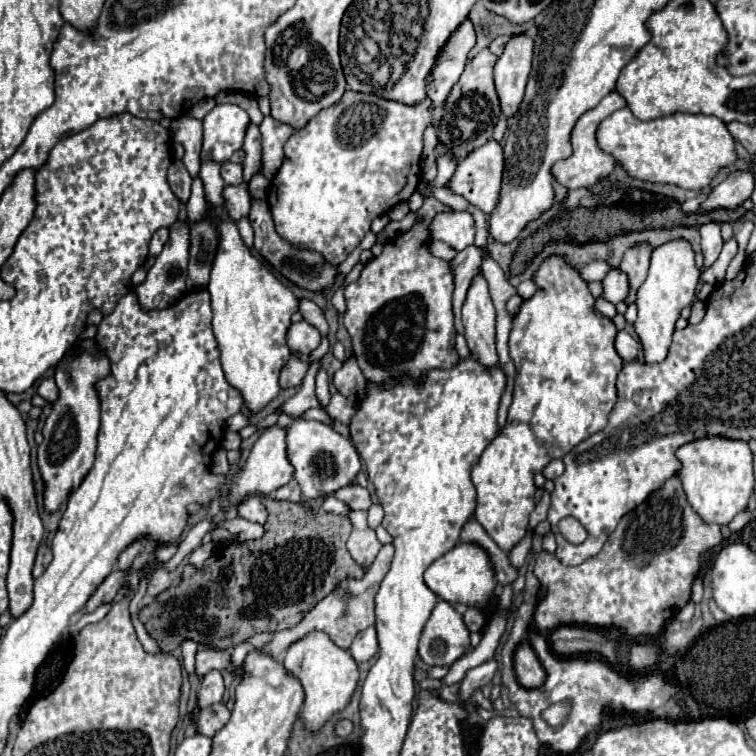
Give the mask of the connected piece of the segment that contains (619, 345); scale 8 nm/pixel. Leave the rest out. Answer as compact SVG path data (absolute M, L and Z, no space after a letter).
M621 330L617 334L615 348L617 348L617 354L623 358L623 362L633 362L637 358L639 350L641 350L641 342L635 336L631 336L625 330Z

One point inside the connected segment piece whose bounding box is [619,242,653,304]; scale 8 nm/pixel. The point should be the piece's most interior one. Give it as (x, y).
(635, 263)

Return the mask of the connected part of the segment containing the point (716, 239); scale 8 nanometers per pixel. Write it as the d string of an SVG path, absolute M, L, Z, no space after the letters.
M707 222L699 228L699 232L701 232L701 250L703 250L703 256L705 256L705 264L703 264L701 270L705 270L717 260L721 248L723 248L721 226L717 222Z

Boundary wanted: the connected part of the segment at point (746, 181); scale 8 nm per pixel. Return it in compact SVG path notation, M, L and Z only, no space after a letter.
M735 170L711 190L709 198L701 204L699 212L709 212L713 208L737 208L751 196L753 186L755 178L751 170Z

